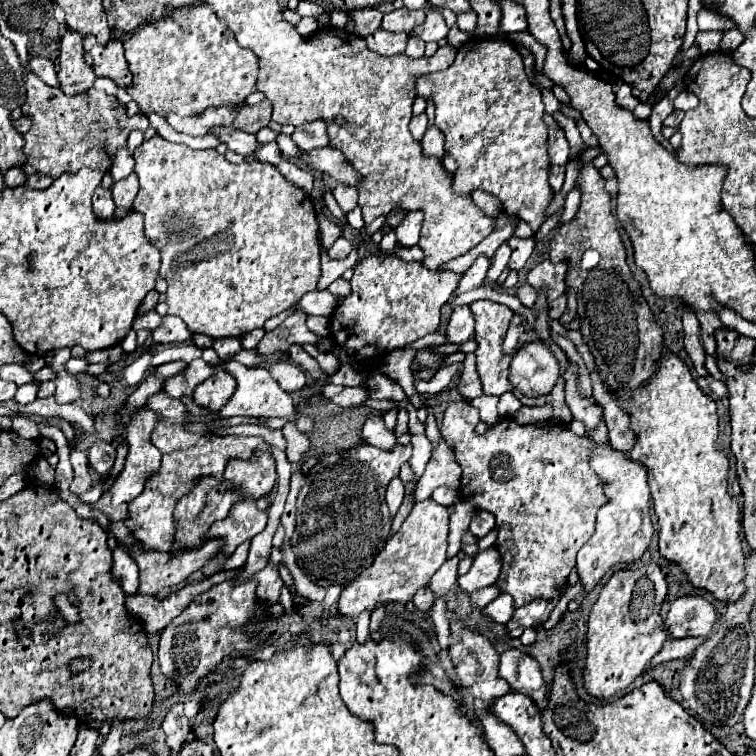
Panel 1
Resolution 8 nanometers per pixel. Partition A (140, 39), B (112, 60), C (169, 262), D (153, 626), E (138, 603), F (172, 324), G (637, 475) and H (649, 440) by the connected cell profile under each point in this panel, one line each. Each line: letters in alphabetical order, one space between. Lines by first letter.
A
B
C
D E
F
G
H

